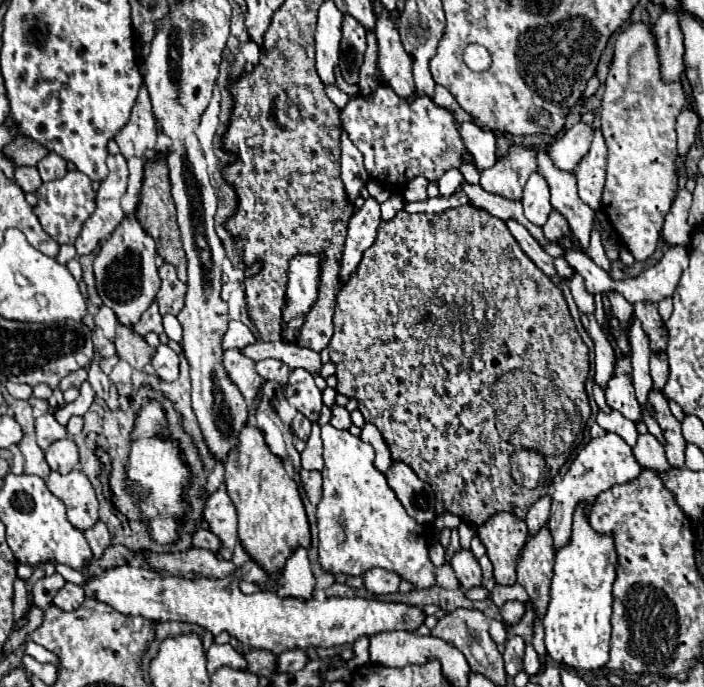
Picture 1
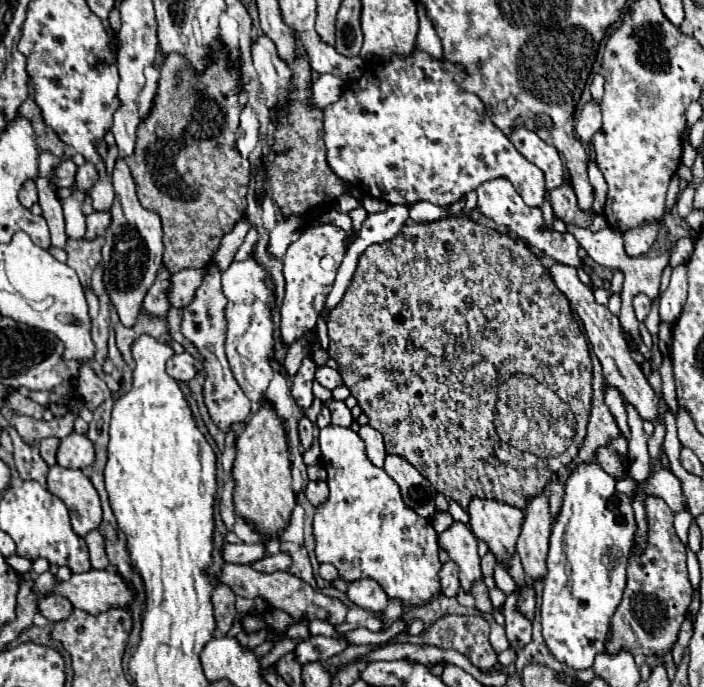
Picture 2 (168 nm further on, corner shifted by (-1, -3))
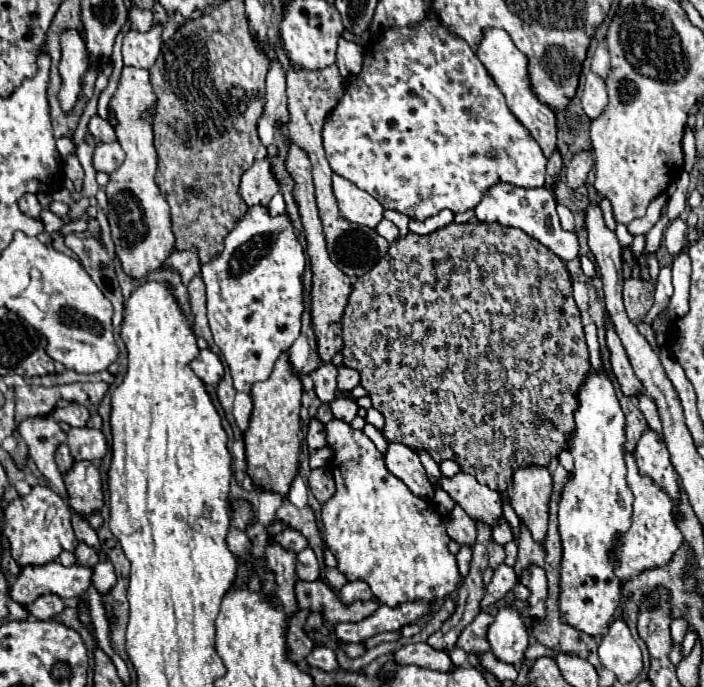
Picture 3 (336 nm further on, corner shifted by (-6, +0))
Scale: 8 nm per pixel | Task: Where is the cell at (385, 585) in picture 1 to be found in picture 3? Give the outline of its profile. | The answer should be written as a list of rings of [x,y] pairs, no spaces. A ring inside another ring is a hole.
[[[357,580],[357,582],[347,582],[341,590],[339,590],[339,596],[345,604],[351,604],[351,602],[357,602],[357,600],[373,600],[375,596],[371,594],[371,588],[367,586],[367,582],[363,580]]]

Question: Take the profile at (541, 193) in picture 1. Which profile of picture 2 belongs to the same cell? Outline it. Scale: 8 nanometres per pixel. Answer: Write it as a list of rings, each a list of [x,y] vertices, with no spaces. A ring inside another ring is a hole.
[[[412,49],[410,55],[392,55],[388,61],[384,63],[368,63],[362,69],[362,75],[354,81],[350,81],[342,93],[342,97],[324,107],[324,143],[326,143],[326,161],[330,165],[330,169],[348,185],[354,185],[356,189],[364,189],[370,197],[374,199],[384,199],[390,205],[404,205],[404,207],[412,207],[414,203],[420,201],[428,201],[434,205],[454,205],[460,199],[466,197],[468,191],[474,191],[480,183],[488,181],[488,179],[496,179],[496,177],[506,177],[514,189],[522,195],[522,199],[526,201],[526,205],[542,205],[542,199],[546,195],[546,187],[544,187],[544,173],[530,163],[522,153],[516,151],[516,147],[510,143],[510,139],[492,123],[492,119],[488,117],[488,105],[476,95],[476,93],[468,93],[460,87],[460,83],[466,77],[466,69],[458,63],[450,63],[446,59],[434,59],[428,53],[420,51],[420,49]]]

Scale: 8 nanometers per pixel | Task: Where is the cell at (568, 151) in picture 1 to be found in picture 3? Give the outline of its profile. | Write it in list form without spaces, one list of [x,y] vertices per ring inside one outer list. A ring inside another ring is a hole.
[[[593,72],[587,74],[587,82],[585,82],[585,90],[581,96],[583,102],[583,110],[585,114],[595,120],[599,118],[599,114],[603,114],[603,110],[607,108],[607,92],[605,92],[605,82],[595,76]]]

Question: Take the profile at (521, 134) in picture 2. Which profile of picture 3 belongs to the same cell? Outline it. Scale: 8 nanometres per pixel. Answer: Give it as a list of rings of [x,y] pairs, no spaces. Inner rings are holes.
[[[485,30],[485,36],[481,40],[479,52],[477,52],[479,60],[483,62],[483,66],[487,68],[487,72],[493,76],[495,84],[499,86],[499,90],[503,92],[509,110],[513,112],[513,116],[523,124],[525,130],[529,130],[531,138],[535,138],[535,142],[539,144],[539,148],[543,150],[543,154],[547,158],[551,158],[557,152],[557,130],[555,130],[555,114],[541,104],[535,94],[531,92],[529,86],[529,78],[527,78],[527,58],[525,54],[521,54],[517,50],[517,46],[511,42],[509,34],[505,30]]]

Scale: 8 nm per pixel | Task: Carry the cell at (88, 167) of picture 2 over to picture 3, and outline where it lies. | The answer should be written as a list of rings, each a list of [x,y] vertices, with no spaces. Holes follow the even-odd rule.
[[[111,142],[111,144],[97,144],[95,152],[93,152],[93,166],[97,172],[115,172],[117,166],[123,162],[125,152],[121,150],[119,142]]]

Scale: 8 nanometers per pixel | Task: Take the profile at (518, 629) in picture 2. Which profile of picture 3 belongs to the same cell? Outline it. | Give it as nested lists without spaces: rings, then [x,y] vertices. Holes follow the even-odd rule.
[[[521,526],[521,538],[519,538],[519,556],[517,556],[517,562],[513,566],[517,578],[523,576],[523,566],[543,566],[545,562],[545,548],[539,546],[529,530],[525,526]]]

